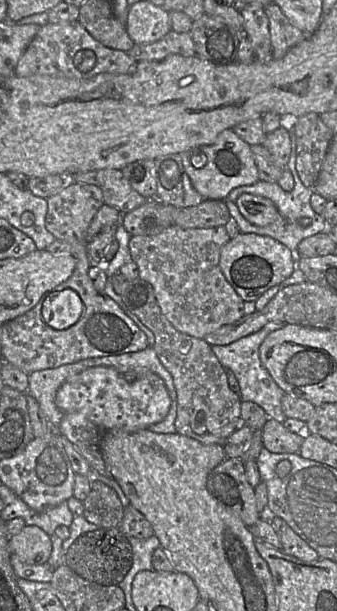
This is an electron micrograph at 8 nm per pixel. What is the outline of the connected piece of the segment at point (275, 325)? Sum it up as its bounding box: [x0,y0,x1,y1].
[212,321,289,423]

